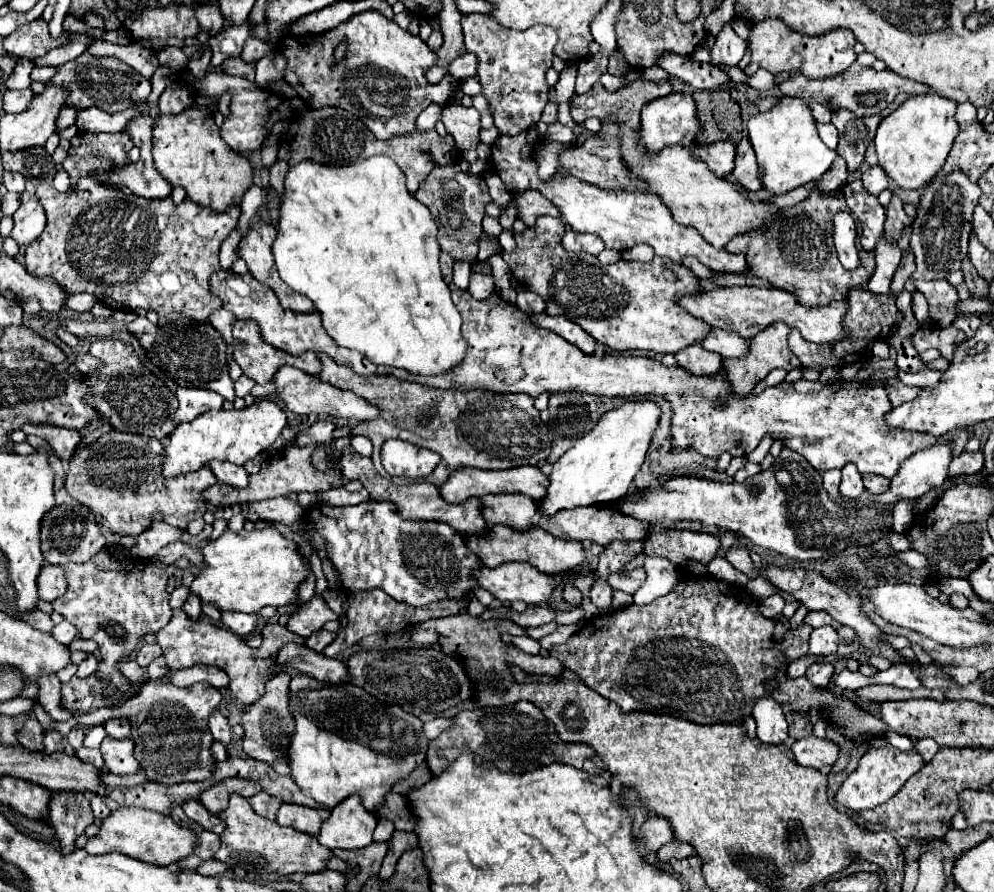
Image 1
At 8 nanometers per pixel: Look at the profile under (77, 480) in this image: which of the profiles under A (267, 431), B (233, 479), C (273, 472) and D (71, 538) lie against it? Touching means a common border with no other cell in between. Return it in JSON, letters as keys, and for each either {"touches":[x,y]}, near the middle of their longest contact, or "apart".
{"A":{"touches":[177,474]},"B":{"touches":[212,472]},"C":{"touches":[204,490]},"D":{"touches":[92,515]}}

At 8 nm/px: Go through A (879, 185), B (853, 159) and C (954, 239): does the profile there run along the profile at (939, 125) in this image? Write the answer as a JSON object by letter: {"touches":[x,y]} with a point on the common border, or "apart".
{"A":{"touches":[885,173]},"B":{"touches":[887,116]},"C":{"touches":[930,182]}}

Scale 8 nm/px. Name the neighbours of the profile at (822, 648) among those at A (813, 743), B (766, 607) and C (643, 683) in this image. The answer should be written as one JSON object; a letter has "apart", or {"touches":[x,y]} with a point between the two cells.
{"A":"apart","B":"apart","C":{"touches":[808,641]}}

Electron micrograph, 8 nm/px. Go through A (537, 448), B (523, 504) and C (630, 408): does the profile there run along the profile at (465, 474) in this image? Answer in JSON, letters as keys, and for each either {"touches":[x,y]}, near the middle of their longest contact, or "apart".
{"A":{"touches":[486,469]},"B":{"touches":[510,493]},"C":{"touches":[546,489]}}

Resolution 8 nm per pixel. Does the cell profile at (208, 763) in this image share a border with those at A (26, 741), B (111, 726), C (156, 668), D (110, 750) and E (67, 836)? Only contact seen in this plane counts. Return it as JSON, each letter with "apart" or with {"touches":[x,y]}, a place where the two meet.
{"A":{"touches":[40,723]},"B":{"touches":[121,718]},"C":{"touches":[156,678]},"D":{"touches":[133,753]},"E":"apart"}

